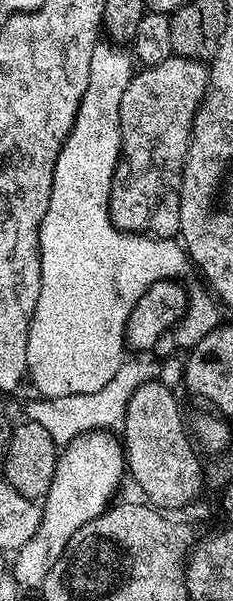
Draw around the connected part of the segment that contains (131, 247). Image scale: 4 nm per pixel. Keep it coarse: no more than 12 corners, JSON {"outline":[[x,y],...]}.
{"outline":[[99,43],[38,228],[26,372],[98,391],[192,262],[110,218],[131,54]]}

